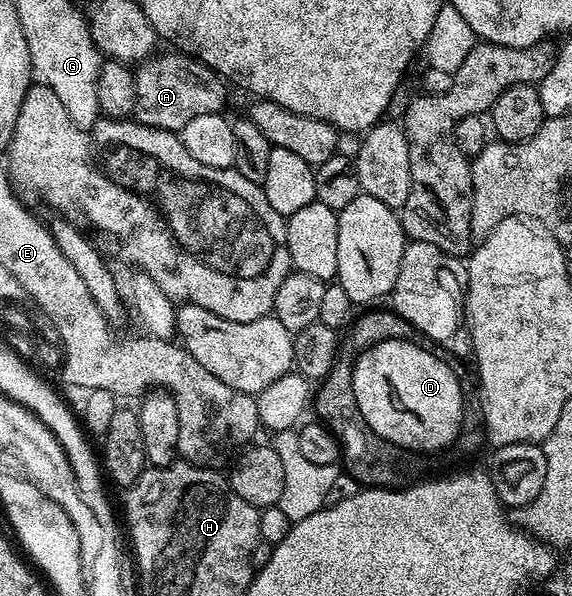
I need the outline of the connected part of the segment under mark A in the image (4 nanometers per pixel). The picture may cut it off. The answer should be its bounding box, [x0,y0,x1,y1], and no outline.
[133,51,228,133]

